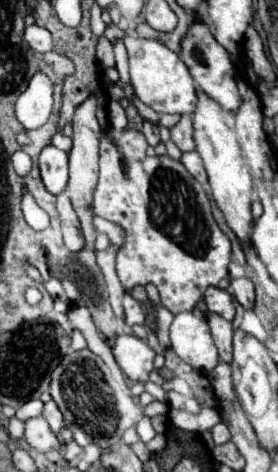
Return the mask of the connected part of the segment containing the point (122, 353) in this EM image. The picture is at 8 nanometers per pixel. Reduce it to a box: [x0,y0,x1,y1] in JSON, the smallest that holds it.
[113,335,155,383]

